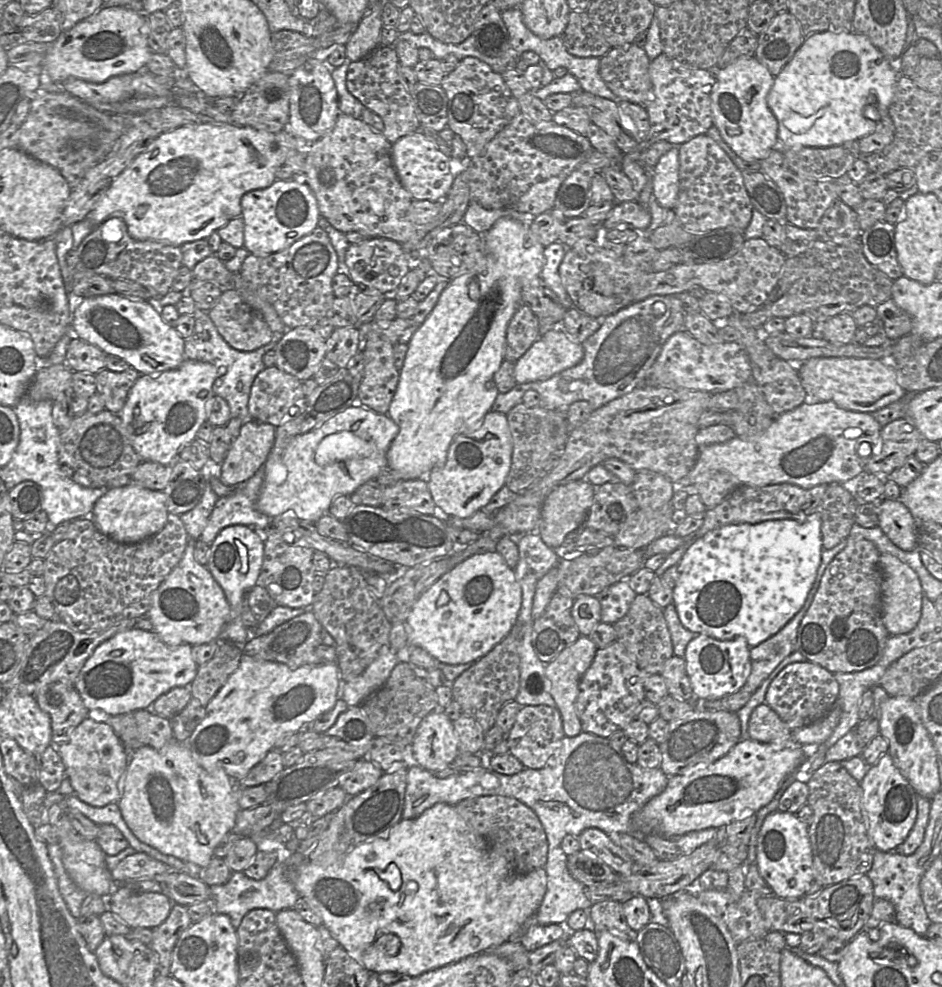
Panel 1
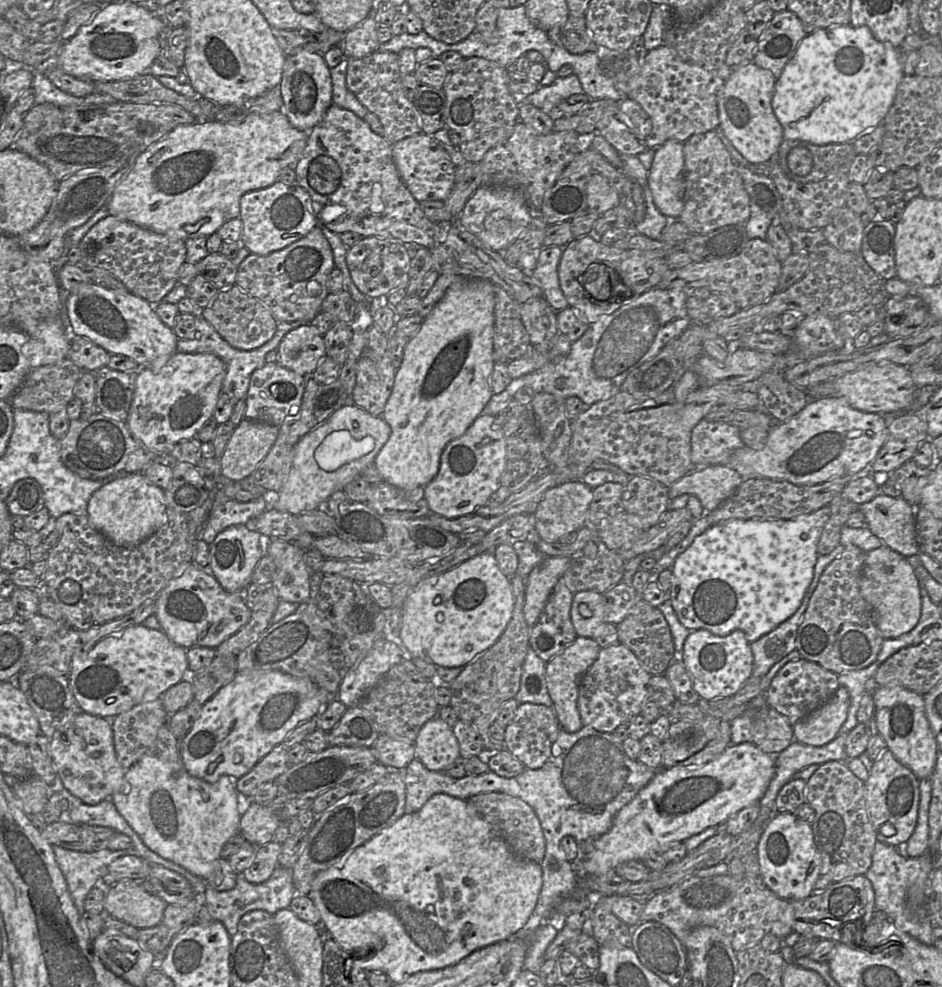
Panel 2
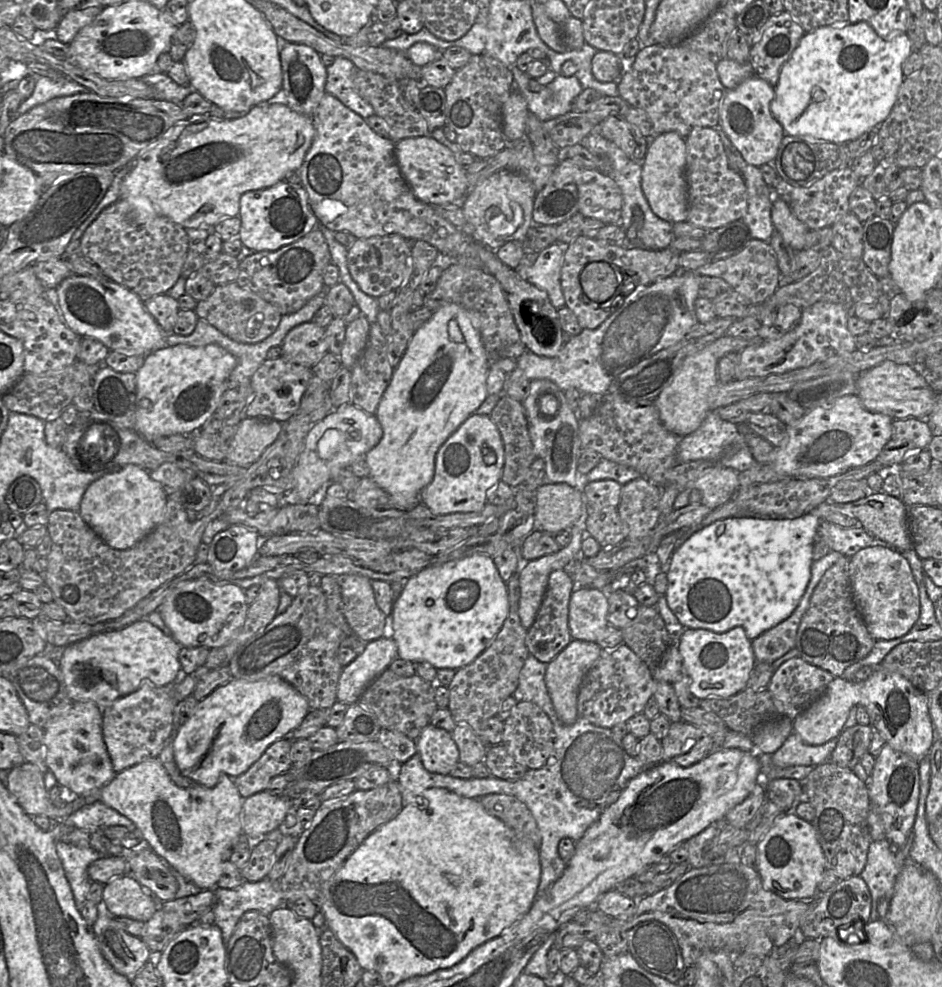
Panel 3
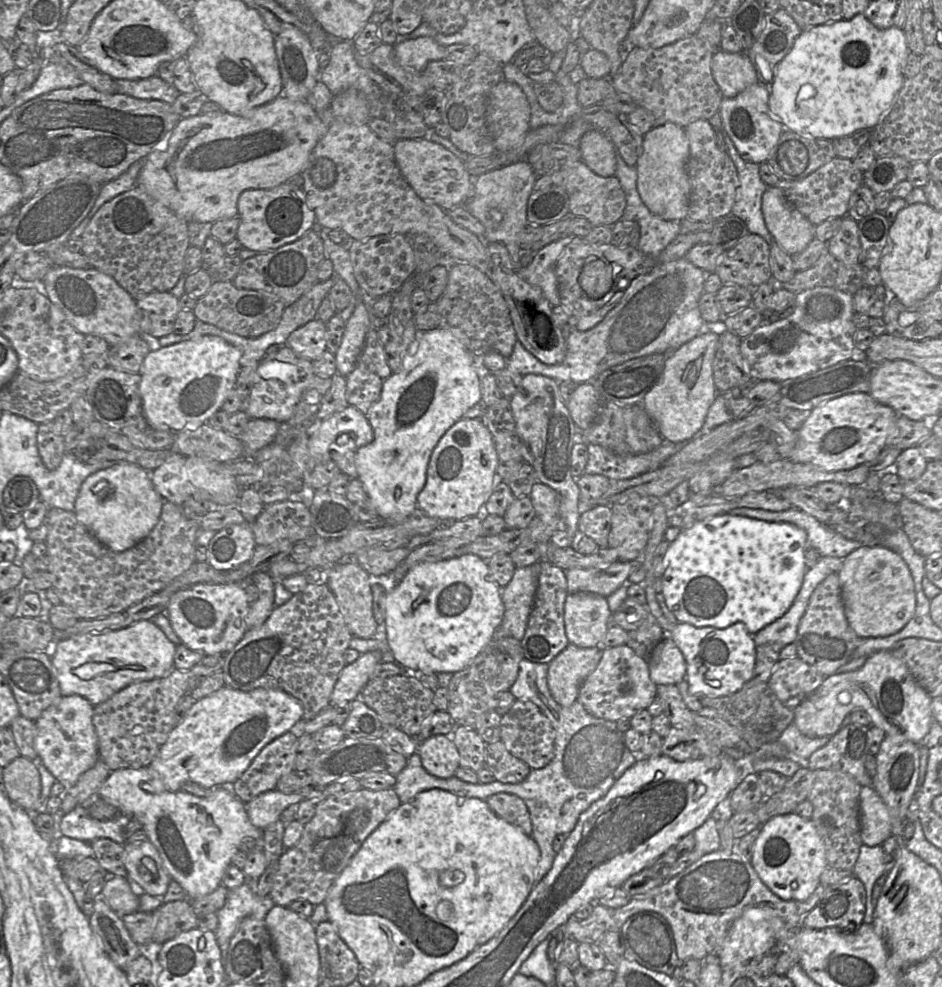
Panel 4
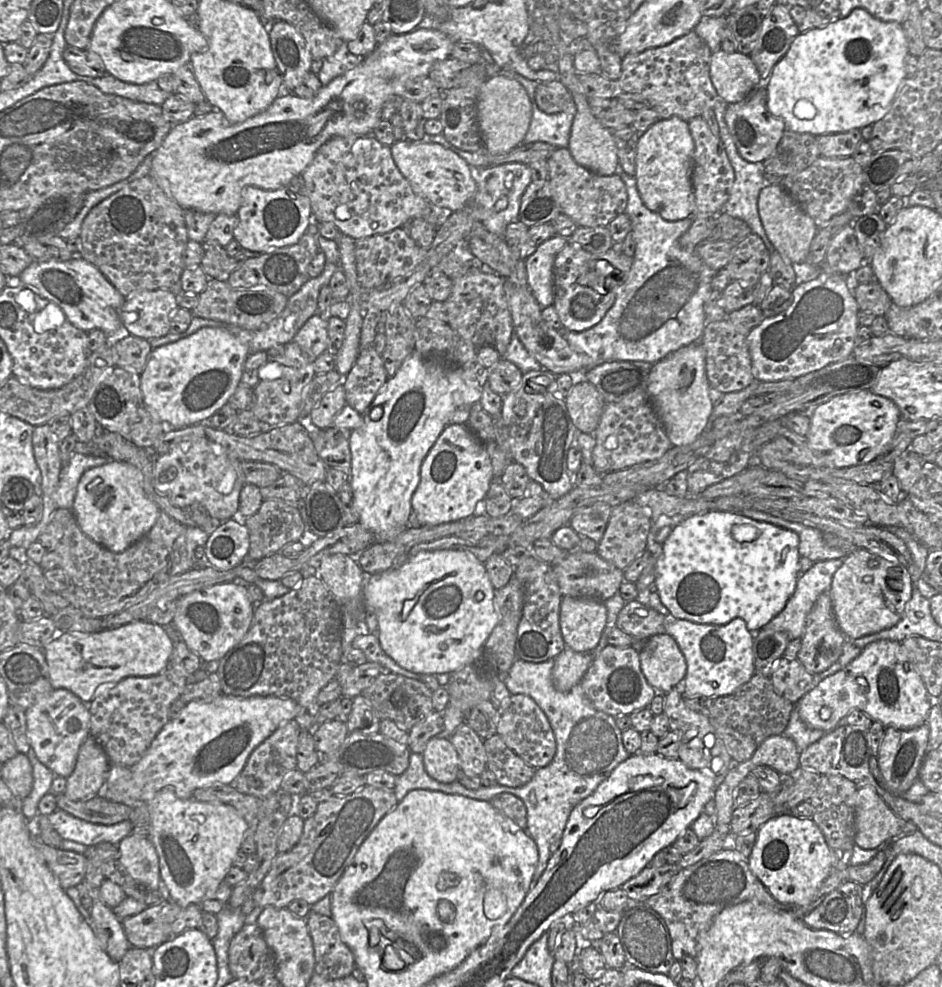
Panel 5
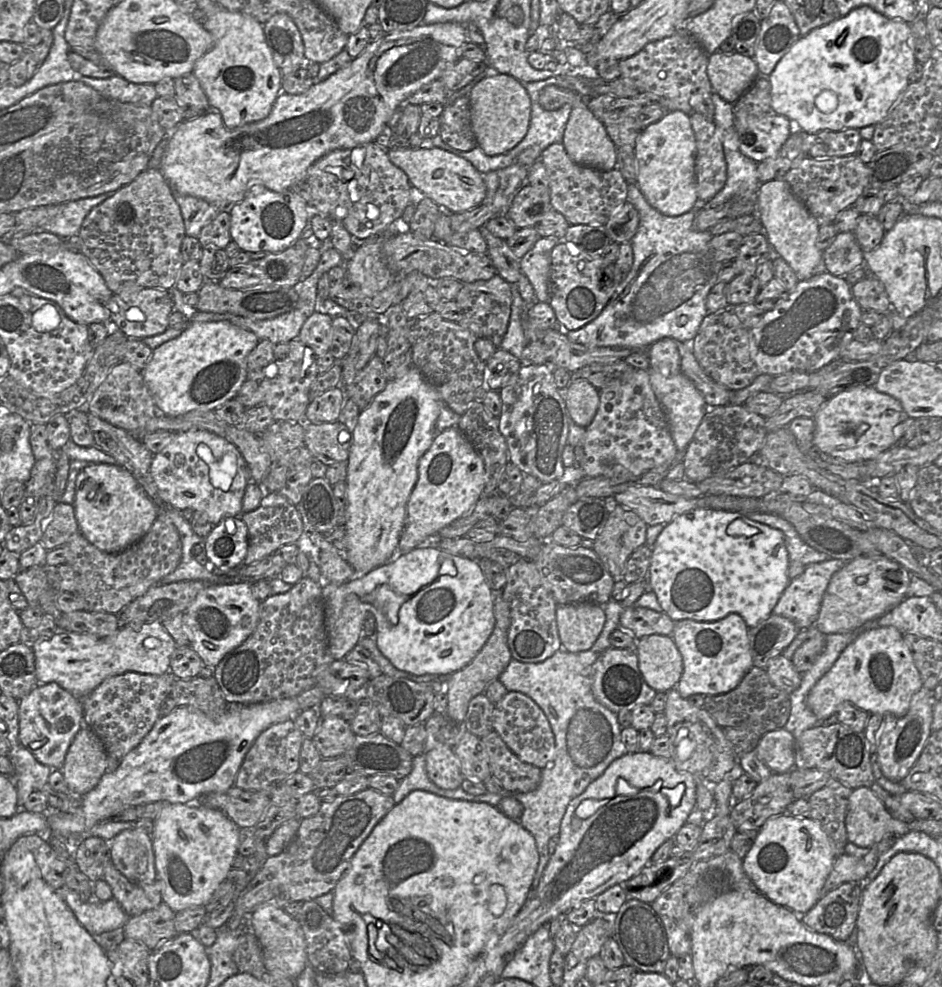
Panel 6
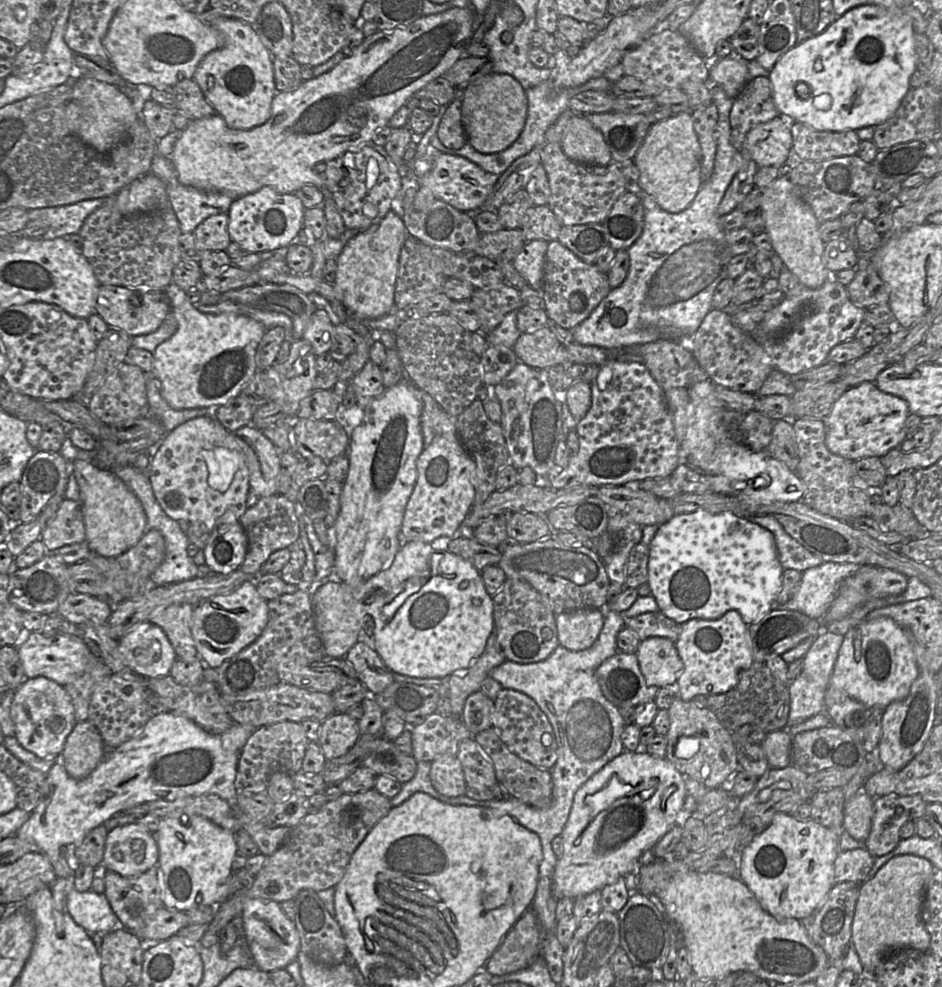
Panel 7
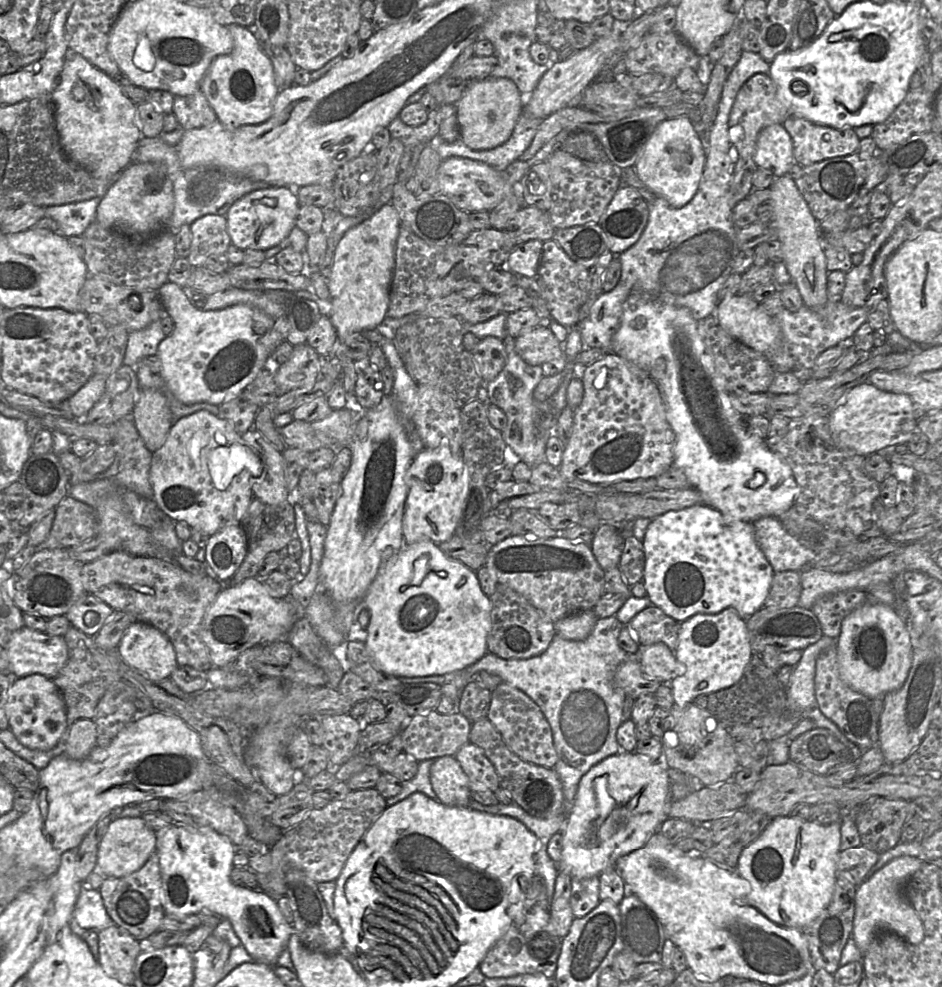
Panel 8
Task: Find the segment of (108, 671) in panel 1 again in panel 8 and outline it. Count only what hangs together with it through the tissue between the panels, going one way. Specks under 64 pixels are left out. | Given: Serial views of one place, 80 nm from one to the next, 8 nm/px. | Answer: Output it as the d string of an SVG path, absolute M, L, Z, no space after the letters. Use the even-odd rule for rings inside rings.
M134 622L127 628L116 652L125 663L151 680L170 678L178 666L175 649L167 636L144 622ZM24 626L10 636L4 648L13 679L32 674L53 679L68 659L64 636L51 636Z

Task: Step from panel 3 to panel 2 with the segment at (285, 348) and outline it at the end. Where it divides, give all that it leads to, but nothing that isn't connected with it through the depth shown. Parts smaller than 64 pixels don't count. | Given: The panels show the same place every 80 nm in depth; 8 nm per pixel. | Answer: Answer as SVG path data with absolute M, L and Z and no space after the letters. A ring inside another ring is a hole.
M311 323L290 330L276 350L278 364L304 377L310 377L326 356L323 335Z

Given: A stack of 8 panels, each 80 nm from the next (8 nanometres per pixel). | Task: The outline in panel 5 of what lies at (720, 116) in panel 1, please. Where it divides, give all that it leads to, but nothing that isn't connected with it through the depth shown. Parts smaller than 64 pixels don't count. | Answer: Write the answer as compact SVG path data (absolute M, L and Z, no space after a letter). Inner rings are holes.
M761 84L758 91L751 93L745 100L727 105L725 120L736 148L748 162L763 162L768 159L779 144L786 125L780 118L774 117L767 109L767 91Z

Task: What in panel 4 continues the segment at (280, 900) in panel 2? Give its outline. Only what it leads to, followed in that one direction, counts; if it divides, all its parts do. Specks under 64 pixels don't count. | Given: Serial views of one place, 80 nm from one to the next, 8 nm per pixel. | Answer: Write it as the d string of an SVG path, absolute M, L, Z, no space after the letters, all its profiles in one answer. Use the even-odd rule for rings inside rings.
M247 880L237 888L228 889L226 902L217 911L218 927L215 931L224 968L230 941L242 920L252 915L257 919L264 919L273 906L275 903L270 896L257 895Z

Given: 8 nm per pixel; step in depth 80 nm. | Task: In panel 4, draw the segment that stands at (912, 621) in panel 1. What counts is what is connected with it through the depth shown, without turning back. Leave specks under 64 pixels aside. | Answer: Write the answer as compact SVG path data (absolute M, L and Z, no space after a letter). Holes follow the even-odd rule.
M862 546L851 552L838 572L845 615L860 638L886 637L899 632L914 616L914 581L903 558L882 546Z

